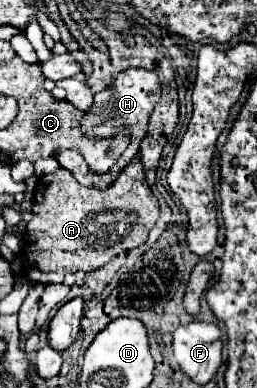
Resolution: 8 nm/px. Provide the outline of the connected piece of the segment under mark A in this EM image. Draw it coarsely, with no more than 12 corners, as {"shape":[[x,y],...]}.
{"shape":[[141,160],[107,190],[37,180],[23,238],[33,284],[143,244],[161,206]]}

